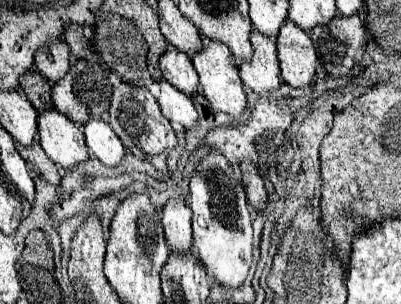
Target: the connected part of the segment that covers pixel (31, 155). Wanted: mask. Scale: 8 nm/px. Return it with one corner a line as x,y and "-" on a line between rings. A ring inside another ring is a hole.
35,140
31,146
19,146
19,144
17,144
17,152
25,158
25,164
27,164
31,176
35,176
35,172
41,172
49,182
59,184
59,180
61,180
59,170
57,170
57,166
49,160
49,156
43,152
43,148
39,146
37,140

